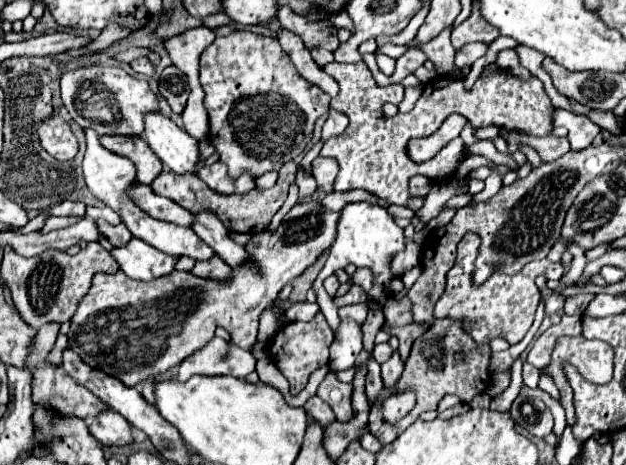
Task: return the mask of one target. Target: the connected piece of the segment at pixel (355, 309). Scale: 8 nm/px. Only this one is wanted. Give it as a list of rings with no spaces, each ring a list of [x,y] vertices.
[[[358,303],[358,305],[340,307],[338,313],[340,313],[340,317],[354,317],[358,323],[364,323],[364,319],[366,319],[366,315],[368,315],[368,303]]]

